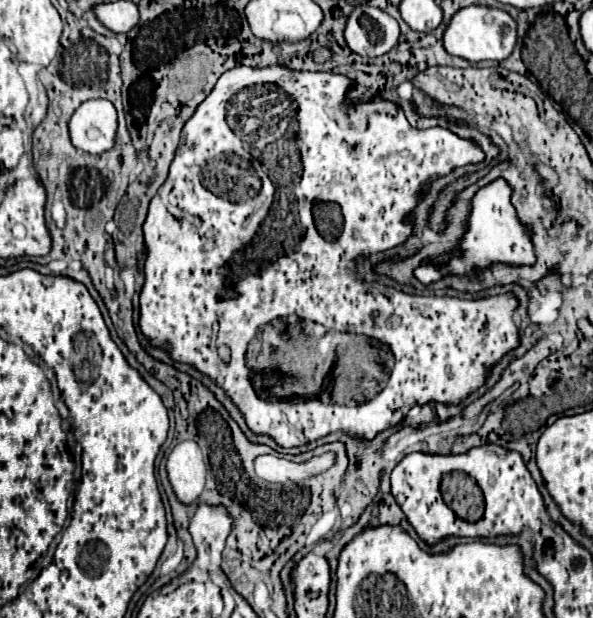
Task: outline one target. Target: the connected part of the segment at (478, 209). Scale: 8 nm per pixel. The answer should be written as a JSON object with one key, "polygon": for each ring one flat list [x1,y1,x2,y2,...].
{"polygon":[[496,179,488,187,480,189,472,199,472,213,468,221,468,231,462,237,462,251,458,257,450,259,448,265,424,265,416,269,418,281,424,285,440,279,446,273,454,275,474,275,480,269,486,269,490,263,508,263,508,265,532,265,534,263,534,247,530,241,530,233,518,221,516,211,510,203,510,187,504,179]]}

